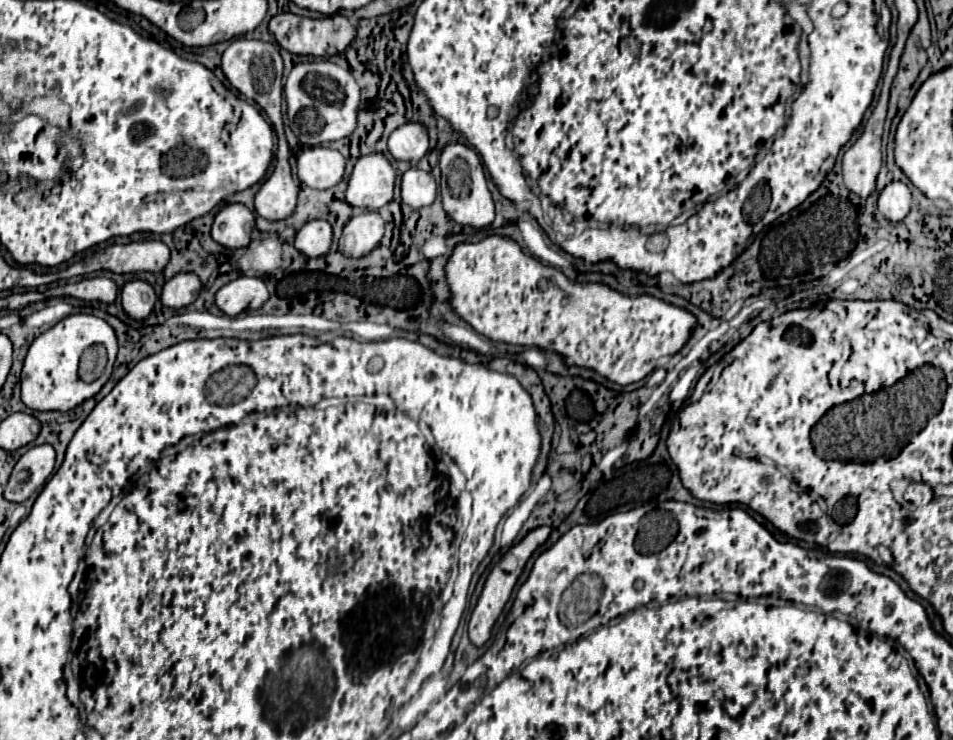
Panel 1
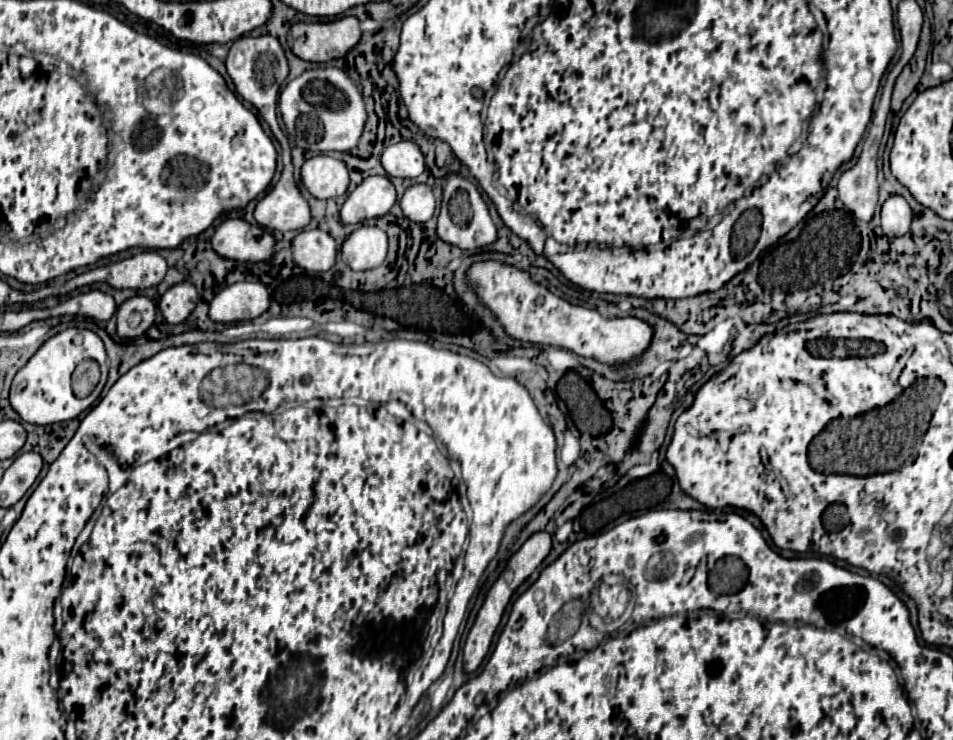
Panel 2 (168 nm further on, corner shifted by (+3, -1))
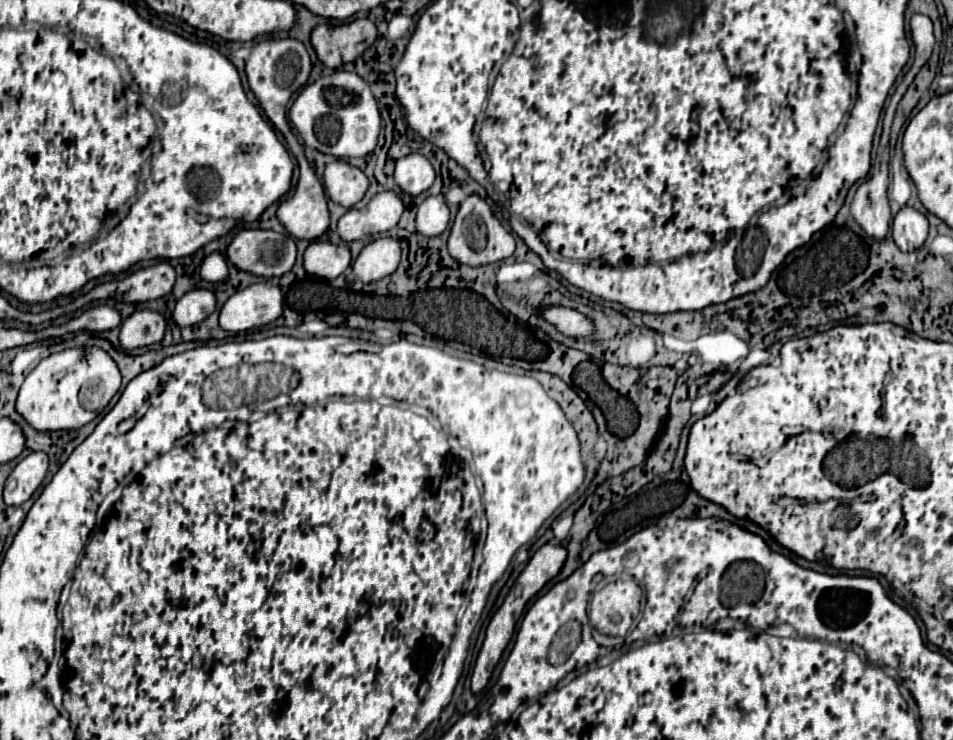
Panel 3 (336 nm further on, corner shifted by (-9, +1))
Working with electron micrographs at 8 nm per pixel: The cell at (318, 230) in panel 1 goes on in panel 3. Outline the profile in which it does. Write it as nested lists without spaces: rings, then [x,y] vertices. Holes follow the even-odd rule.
[[[314,240],[308,244],[304,252],[304,268],[308,274],[334,280],[338,278],[352,262],[350,250],[344,244],[332,244],[332,242],[320,242]]]

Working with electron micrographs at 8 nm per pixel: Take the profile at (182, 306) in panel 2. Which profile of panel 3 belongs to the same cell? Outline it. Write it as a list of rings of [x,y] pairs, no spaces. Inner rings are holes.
[[[194,288],[186,292],[172,312],[178,326],[192,326],[206,320],[216,308],[216,296],[210,290]]]

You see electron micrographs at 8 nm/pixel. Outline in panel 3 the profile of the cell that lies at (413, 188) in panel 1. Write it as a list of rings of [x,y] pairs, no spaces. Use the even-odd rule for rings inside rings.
[[[428,196],[416,212],[416,230],[428,238],[442,234],[448,228],[450,212],[442,196]]]

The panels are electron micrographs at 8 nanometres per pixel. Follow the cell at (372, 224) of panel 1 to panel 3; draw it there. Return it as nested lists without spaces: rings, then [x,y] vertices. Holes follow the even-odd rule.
[[[390,236],[372,238],[352,264],[354,274],[364,282],[376,282],[390,276],[400,262],[400,242]]]

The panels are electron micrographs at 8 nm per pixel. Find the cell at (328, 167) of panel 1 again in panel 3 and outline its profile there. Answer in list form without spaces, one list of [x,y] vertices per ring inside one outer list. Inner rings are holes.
[[[334,160],[324,168],[324,188],[332,202],[352,208],[368,190],[368,178],[356,166],[344,160]]]

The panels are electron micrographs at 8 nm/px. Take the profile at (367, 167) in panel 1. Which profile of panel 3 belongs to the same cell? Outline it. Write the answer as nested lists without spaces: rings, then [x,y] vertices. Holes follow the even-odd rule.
[[[394,190],[378,192],[364,210],[348,210],[338,220],[338,234],[344,242],[352,242],[388,232],[398,224],[402,212],[404,202]]]

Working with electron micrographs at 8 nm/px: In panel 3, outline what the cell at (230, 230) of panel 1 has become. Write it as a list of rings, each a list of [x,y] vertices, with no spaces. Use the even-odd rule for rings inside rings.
[[[244,228],[240,232],[236,232],[236,236],[232,238],[232,242],[226,248],[226,256],[228,260],[246,272],[252,272],[256,276],[282,276],[288,270],[292,270],[294,262],[296,262],[296,242],[292,236],[284,236],[278,234],[274,230],[260,230],[260,228]]]

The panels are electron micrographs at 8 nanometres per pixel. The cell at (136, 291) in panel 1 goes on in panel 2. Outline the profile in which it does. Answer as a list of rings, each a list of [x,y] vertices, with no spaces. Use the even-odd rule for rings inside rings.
[[[146,296],[126,300],[116,312],[116,326],[120,338],[138,338],[154,324],[156,308]]]

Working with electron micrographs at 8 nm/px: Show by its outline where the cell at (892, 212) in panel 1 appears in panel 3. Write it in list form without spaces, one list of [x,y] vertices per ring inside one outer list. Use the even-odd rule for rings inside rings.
[[[912,206],[900,208],[892,222],[892,236],[898,248],[904,252],[920,248],[928,236],[926,216]]]

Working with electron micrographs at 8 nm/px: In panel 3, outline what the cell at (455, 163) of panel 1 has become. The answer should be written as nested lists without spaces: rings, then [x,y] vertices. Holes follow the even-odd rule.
[[[470,194],[458,208],[454,226],[450,230],[450,238],[448,238],[448,252],[452,258],[456,258],[462,264],[470,264],[470,266],[482,266],[482,264],[490,264],[490,262],[498,262],[504,260],[508,256],[514,254],[514,238],[512,234],[500,224],[498,218],[494,218],[490,206],[486,204],[484,198],[480,198],[478,194]]]

